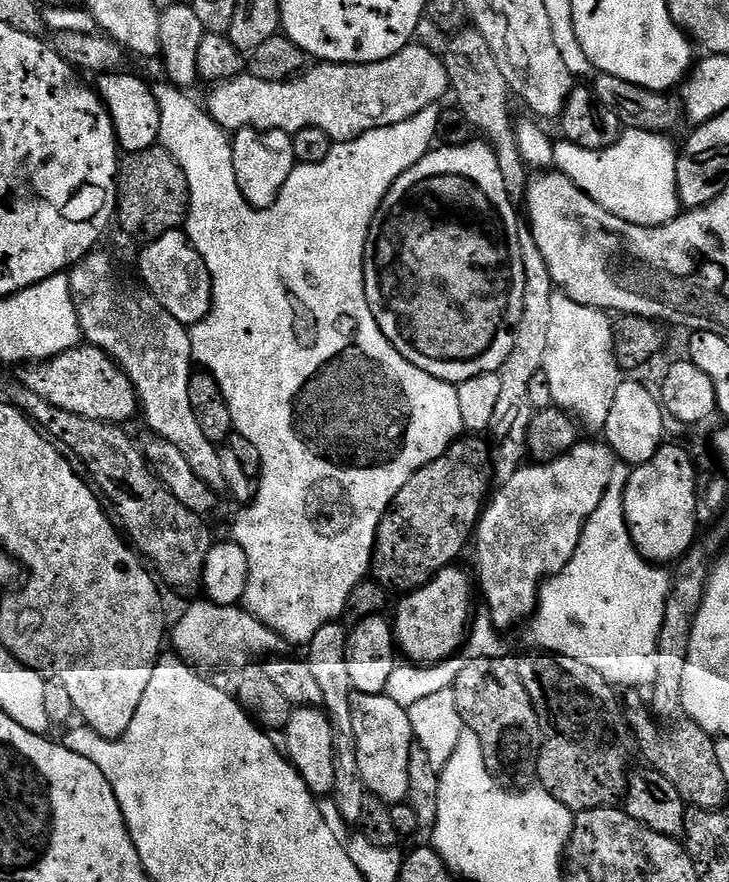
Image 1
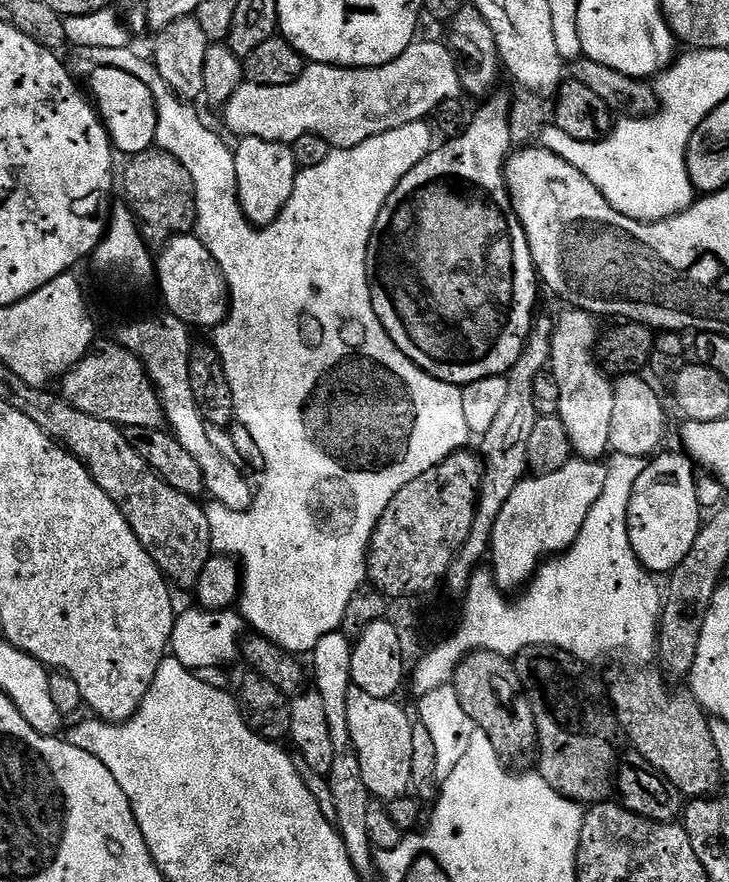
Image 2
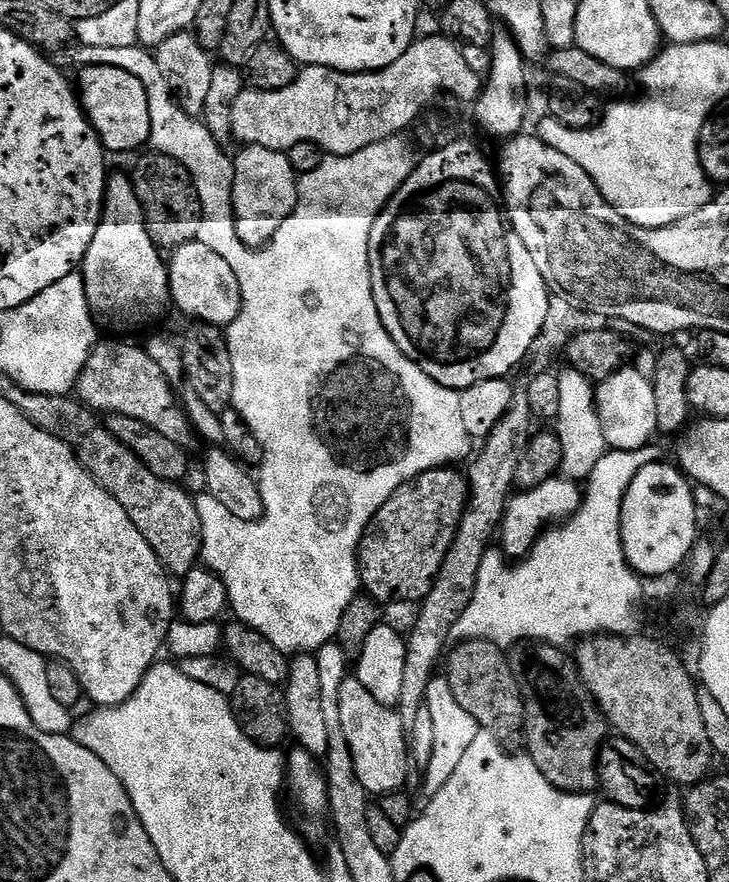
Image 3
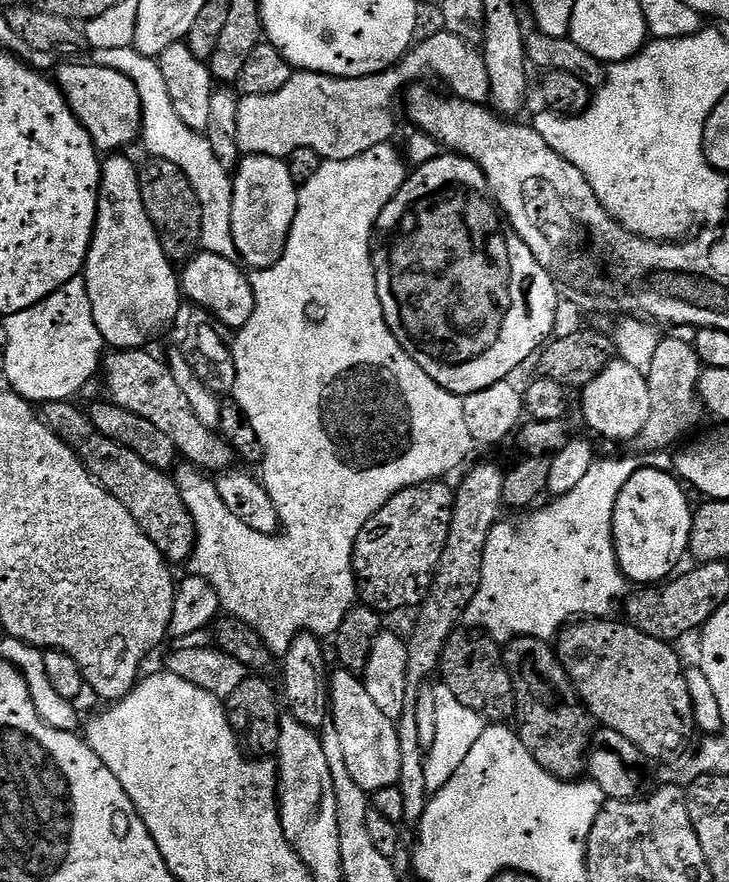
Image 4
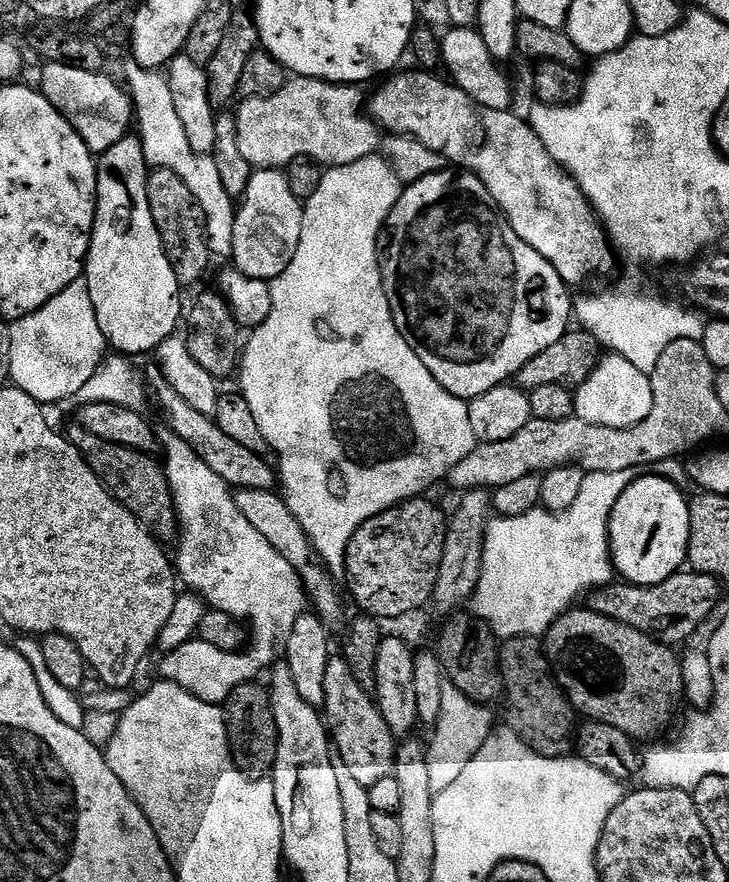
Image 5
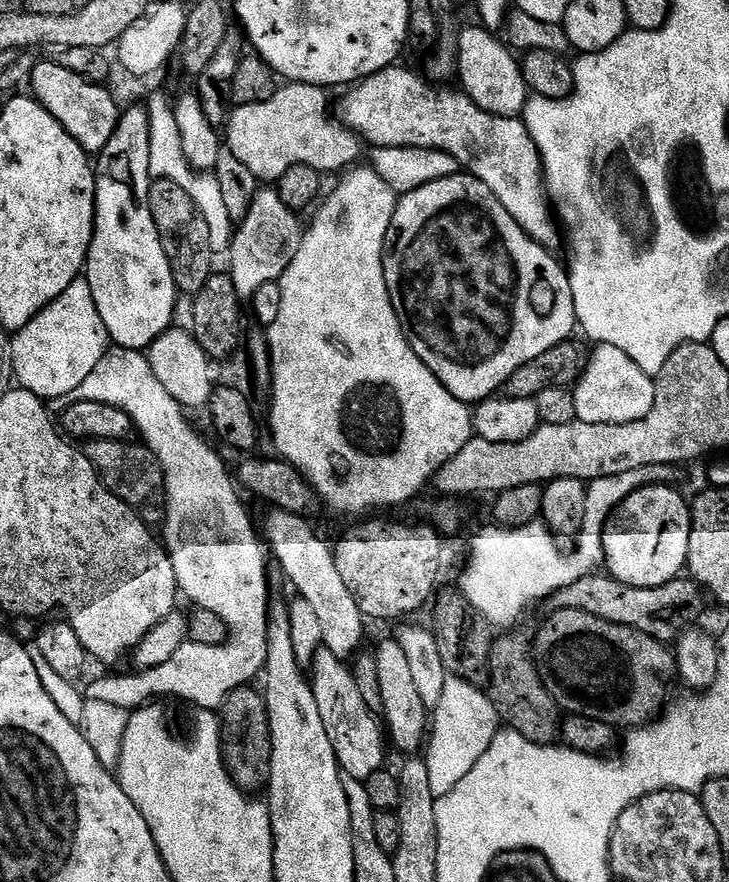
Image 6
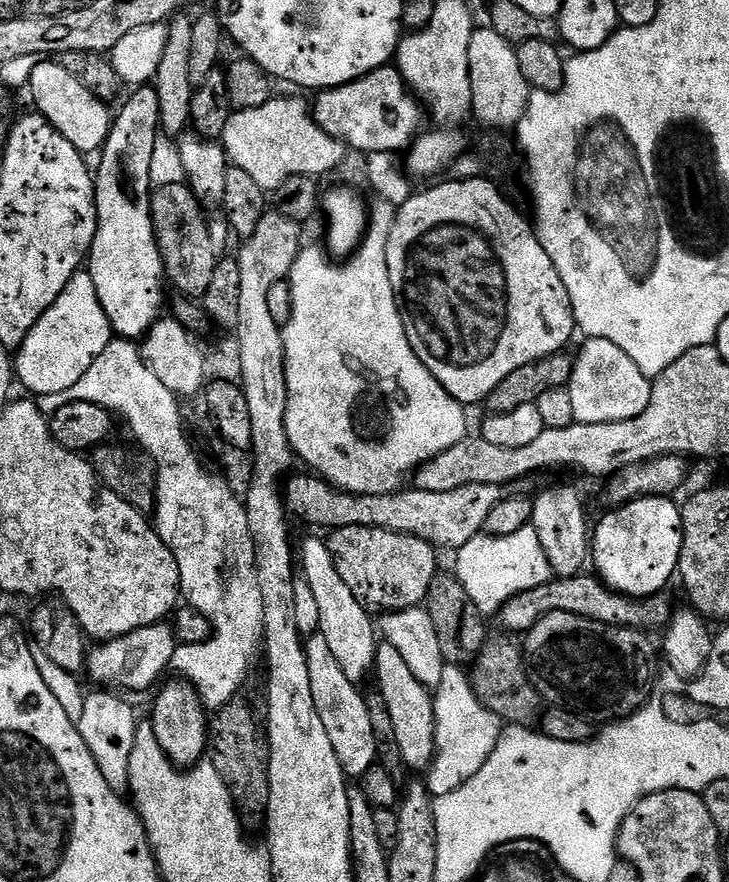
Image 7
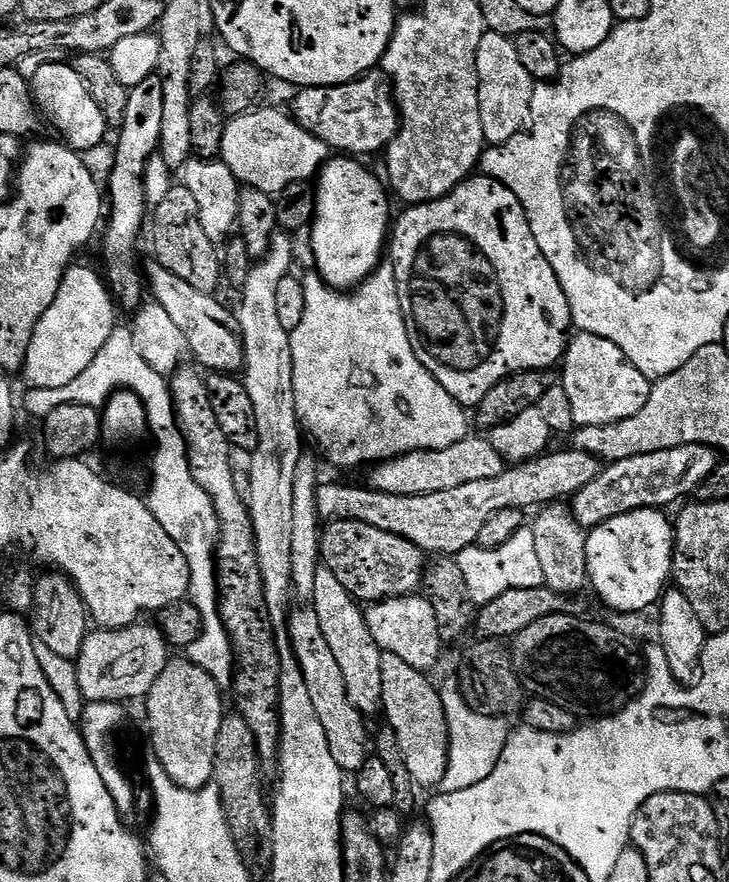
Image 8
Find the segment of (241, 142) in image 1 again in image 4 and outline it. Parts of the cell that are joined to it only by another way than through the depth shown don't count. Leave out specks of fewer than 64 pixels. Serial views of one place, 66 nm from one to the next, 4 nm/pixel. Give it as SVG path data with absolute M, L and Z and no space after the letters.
M248 154L236 165L232 176L230 230L236 256L249 269L268 268L271 264L277 264L284 255L284 247L298 210L299 193L296 180L288 169L287 159Z

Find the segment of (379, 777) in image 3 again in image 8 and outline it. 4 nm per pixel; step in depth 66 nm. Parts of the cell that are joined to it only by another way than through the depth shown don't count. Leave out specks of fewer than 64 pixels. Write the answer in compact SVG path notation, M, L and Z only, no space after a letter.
M311 606L297 607L289 615L286 631L292 642L292 652L295 653L296 661L302 670L302 678L306 678L306 686L310 690L314 710L322 721L322 730L326 730L326 742L330 742L330 755L334 758L334 762L338 762L338 766L345 774L355 774L370 759L370 728L368 732L367 726L364 725L367 724L366 718L357 710L354 702L350 702L346 694L346 682L342 682L342 670L330 651L330 642L326 642L326 638L322 635L322 625L318 622L318 614Z

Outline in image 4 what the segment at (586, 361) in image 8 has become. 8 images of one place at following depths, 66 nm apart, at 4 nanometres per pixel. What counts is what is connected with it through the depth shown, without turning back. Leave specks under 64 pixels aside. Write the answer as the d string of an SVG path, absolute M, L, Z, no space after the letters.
M619 358L613 359L612 363L606 366L606 370L602 370L598 378L594 378L594 382L590 382L582 389L582 396L584 396L584 401L581 402L580 408L584 411L585 422L598 435L605 436L608 440L635 441L646 426L646 418L650 418L650 390L647 375L634 370L634 366L630 366Z

